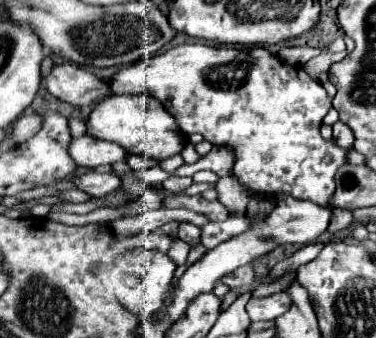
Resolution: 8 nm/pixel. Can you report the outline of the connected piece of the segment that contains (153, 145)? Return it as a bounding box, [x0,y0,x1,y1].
[87,94,185,162]

